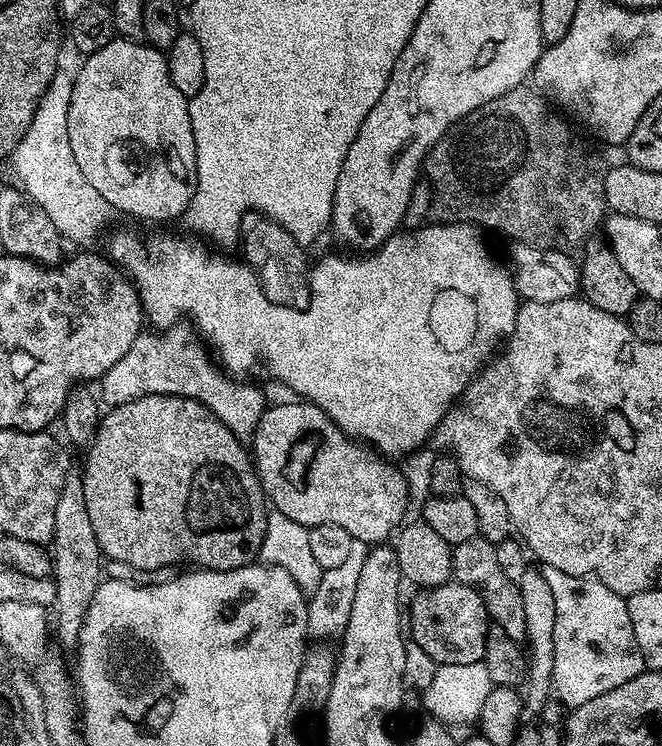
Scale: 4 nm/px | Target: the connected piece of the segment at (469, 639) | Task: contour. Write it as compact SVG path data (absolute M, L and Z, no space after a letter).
M449 582L416 592L412 605L406 608L410 634L436 665L478 663L483 661L486 634L490 627L488 611L482 598L470 586Z

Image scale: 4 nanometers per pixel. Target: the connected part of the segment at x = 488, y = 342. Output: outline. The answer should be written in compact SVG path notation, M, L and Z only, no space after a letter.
M428 222L423 228L397 231L396 235L391 236L381 248L367 254L324 256L317 264L315 261L311 265L310 295L303 310L299 307L283 308L281 304L270 302L262 294L244 296L245 265L243 263L240 263L241 265L231 264L228 260L212 260L211 250L213 251L213 249L200 238L189 238L187 235L184 235L185 237L171 236L170 233L164 232L161 236L152 236L148 241L144 241L142 237L135 236L132 232L116 232L108 244L109 253L107 252L107 255L110 257L111 263L123 270L128 279L136 285L136 292L140 295L140 307L144 309L144 315L149 325L163 330L188 318L184 316L193 316L196 319L194 327L197 333L211 345L214 352L214 347L216 347L215 355L225 373L236 378L244 378L247 377L244 376L247 372L255 370L256 364L264 363L268 367L269 374L277 376L290 391L297 392L300 395L297 397L303 398L307 403L317 404L342 429L345 436L371 446L385 458L396 458L392 456L408 456L411 452L418 451L424 443L426 445L429 443L440 419L460 399L460 395L476 379L480 369L493 359L494 353L501 347L502 341L511 336L516 328L516 315L522 301L516 295L512 273L505 265L503 268L488 253L488 244L480 235L482 235L481 229L475 224L433 224Z

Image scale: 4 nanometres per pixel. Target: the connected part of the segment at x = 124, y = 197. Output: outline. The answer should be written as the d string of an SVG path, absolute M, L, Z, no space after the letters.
M113 38L109 44L102 46L102 50L87 57L83 63L80 73L75 73L73 79L67 129L69 130L71 153L74 154L75 161L78 162L78 167L83 171L84 177L106 198L106 201L117 213L125 212L126 215L133 216L136 220L172 220L175 216L176 219L183 217L189 202L192 201L192 193L196 187L196 147L188 109L189 99L184 97L171 82L167 55L147 42Z

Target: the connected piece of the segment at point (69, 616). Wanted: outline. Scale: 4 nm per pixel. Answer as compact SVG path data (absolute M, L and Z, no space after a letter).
M68 471L66 482L62 482L62 494L58 496L58 507L54 510L54 534L50 541L50 551L56 581L54 640L64 648L75 649L80 642L86 610L90 610L94 590L98 590L102 579L102 553L98 538L94 538L90 514L86 510L84 477L79 471Z

